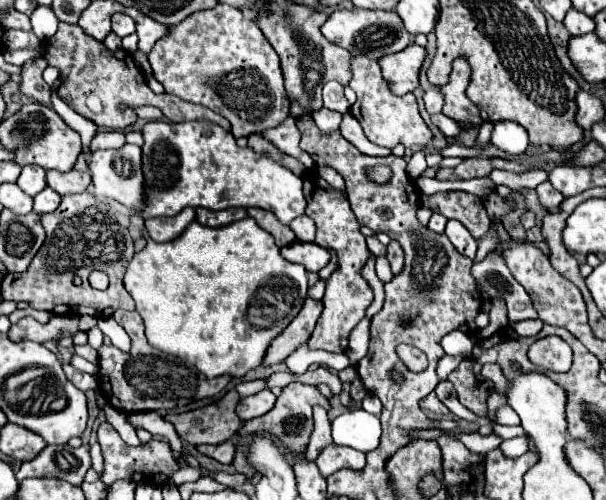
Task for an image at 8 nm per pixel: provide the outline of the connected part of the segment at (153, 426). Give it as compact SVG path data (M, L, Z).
M133 413L133 415L127 415L127 419L135 427L143 427L143 429L147 429L153 435L163 435L169 441L169 445L171 445L175 461L179 461L183 445L181 445L181 439L179 439L175 427L171 427L169 421L165 421L159 413Z

